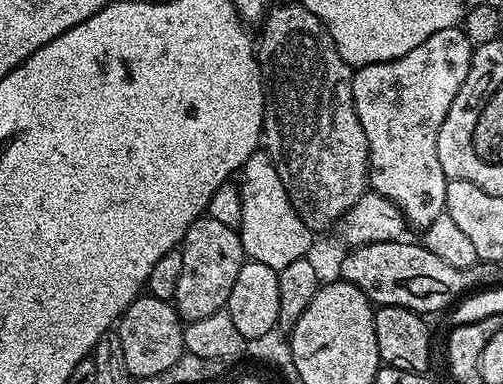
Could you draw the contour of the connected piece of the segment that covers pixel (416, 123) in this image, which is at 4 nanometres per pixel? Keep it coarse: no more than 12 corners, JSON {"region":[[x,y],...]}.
{"region":[[460,26],[353,71],[368,186],[423,229],[439,129],[471,69]]}

